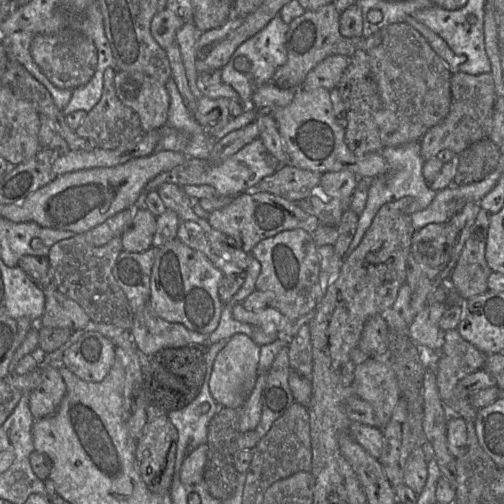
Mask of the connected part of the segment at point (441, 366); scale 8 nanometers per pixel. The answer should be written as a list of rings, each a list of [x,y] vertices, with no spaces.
[[[450,329],[442,334],[442,347],[437,353],[437,360],[434,364],[434,372],[436,376],[436,385],[439,395],[450,410],[451,413],[457,413],[464,420],[474,421],[477,415],[478,409],[474,407],[469,397],[459,397],[455,394],[455,388],[457,383],[469,375],[470,373],[483,367],[486,355],[479,350],[472,343],[465,340],[456,329]]]

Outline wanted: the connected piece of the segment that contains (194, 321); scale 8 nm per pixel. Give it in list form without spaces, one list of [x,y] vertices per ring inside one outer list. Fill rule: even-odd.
[[[175,238],[156,250],[150,277],[150,303],[156,314],[167,322],[180,323],[187,329],[209,336],[218,326],[224,308],[219,294],[219,284],[224,274],[200,251],[194,250]]]

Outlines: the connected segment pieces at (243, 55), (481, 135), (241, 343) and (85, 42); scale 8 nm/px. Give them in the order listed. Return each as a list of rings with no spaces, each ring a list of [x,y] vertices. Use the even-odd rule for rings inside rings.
[[[279,14],[276,15],[262,30],[244,41],[222,68],[223,82],[233,87],[238,93],[239,101],[244,109],[254,107],[252,103],[254,92],[263,84],[272,81],[277,68],[287,61],[285,39],[288,27],[289,24],[286,24]]]
[[[464,72],[453,73],[449,112],[441,122],[431,127],[422,137],[420,141],[422,158],[425,161],[435,158],[444,149],[451,150],[458,155],[473,143],[490,138],[495,102],[495,83],[491,73],[477,75]]]
[[[235,334],[218,353],[210,377],[210,393],[220,406],[240,409],[255,386],[259,375],[260,346],[250,336]]]
[[[59,31],[54,34],[37,34],[30,44],[34,62],[50,80],[61,89],[75,89],[87,84],[95,74],[98,62],[93,41],[79,31]]]

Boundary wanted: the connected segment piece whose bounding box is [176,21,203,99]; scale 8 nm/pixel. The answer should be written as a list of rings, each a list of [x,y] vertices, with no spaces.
[[[186,21],[176,33],[176,43],[182,56],[188,84],[198,99],[203,96],[196,84],[198,73],[195,67],[196,43],[200,34],[191,21]]]

